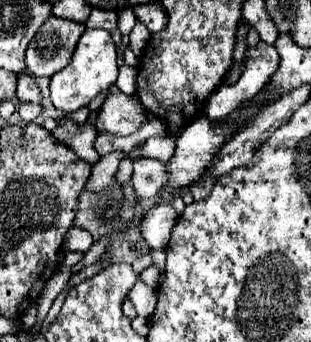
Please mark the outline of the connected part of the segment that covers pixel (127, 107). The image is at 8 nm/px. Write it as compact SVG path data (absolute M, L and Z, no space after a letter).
M114 93L102 103L96 117L96 129L112 135L130 135L148 121L148 115L142 111L144 107L134 95Z

